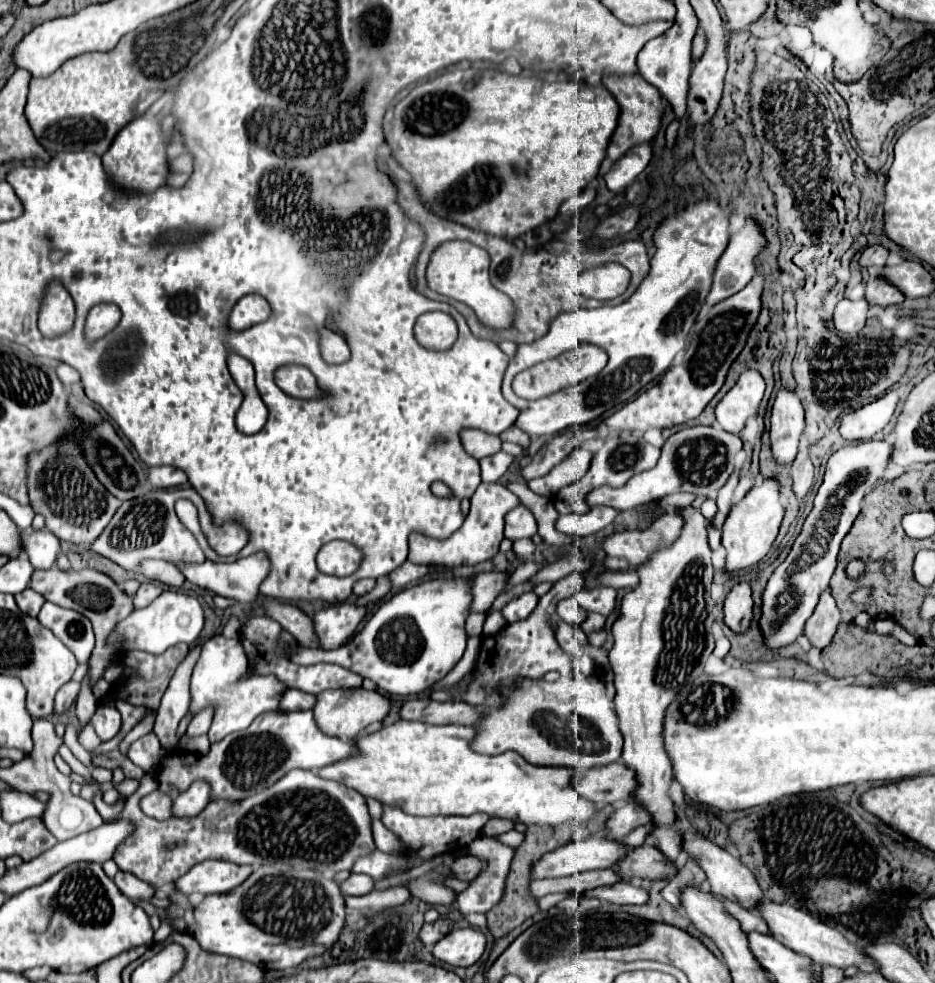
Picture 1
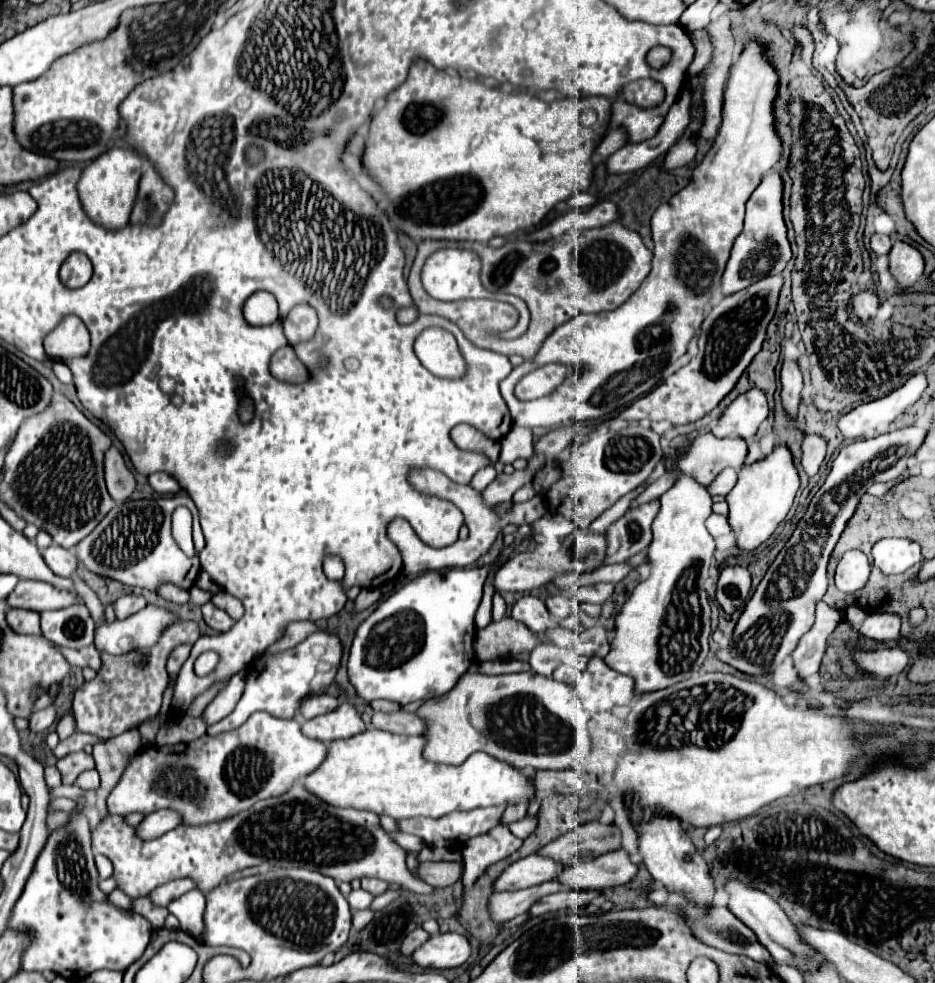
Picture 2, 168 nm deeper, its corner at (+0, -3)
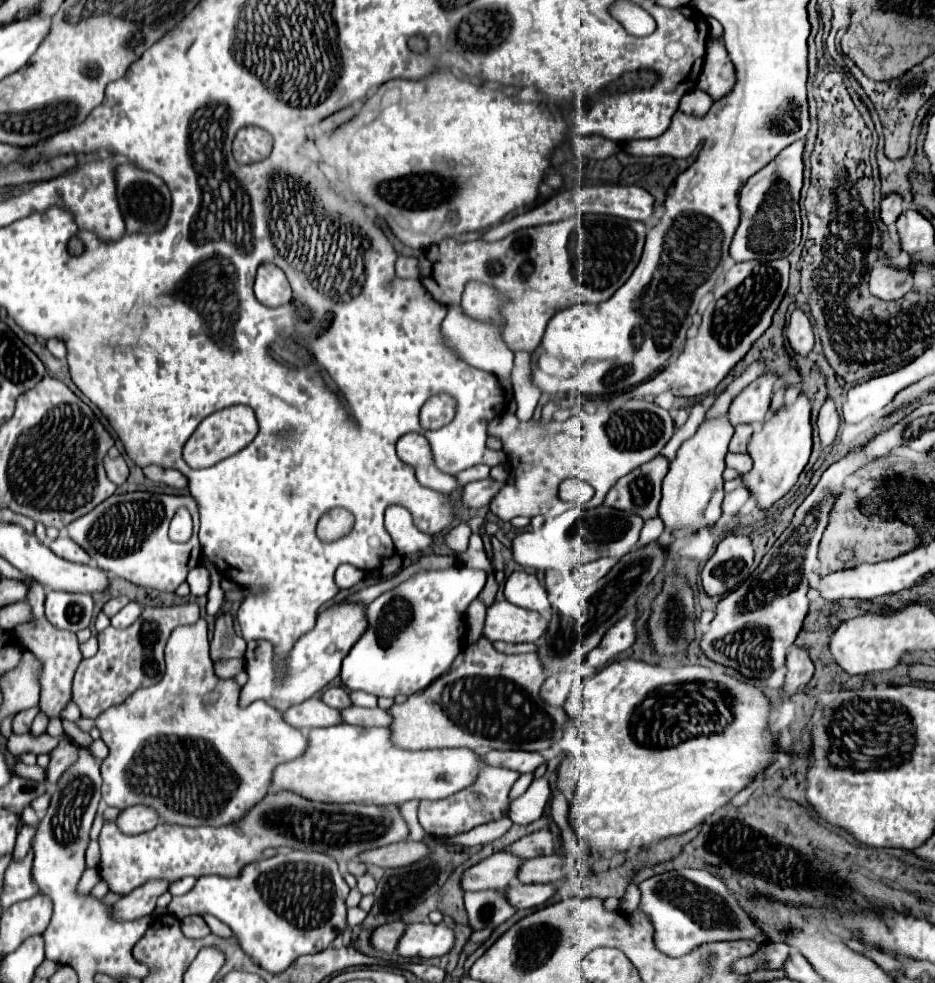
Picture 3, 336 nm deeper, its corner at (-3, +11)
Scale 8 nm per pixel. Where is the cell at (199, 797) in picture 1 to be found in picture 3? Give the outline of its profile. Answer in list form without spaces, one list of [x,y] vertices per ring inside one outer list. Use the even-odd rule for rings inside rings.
[[[132,806],[132,808],[126,808],[118,814],[116,818],[116,826],[124,832],[124,834],[142,834],[142,832],[148,832],[152,830],[156,824],[158,824],[158,814],[148,808],[148,806]]]

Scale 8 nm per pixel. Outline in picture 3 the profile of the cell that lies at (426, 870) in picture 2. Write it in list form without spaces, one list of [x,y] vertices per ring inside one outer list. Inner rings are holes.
[[[404,840],[400,844],[388,844],[384,848],[376,848],[374,852],[362,852],[358,860],[364,864],[376,864],[380,868],[400,868],[416,860],[422,860],[426,856],[428,856],[428,848],[424,842]]]

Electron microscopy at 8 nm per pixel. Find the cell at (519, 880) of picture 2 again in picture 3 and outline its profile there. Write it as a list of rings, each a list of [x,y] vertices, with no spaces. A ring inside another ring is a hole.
[[[496,852],[488,856],[484,862],[478,862],[476,866],[464,870],[460,876],[460,886],[464,892],[478,892],[478,890],[488,890],[488,888],[506,888],[514,882],[516,872],[524,860],[506,854],[506,852]]]

